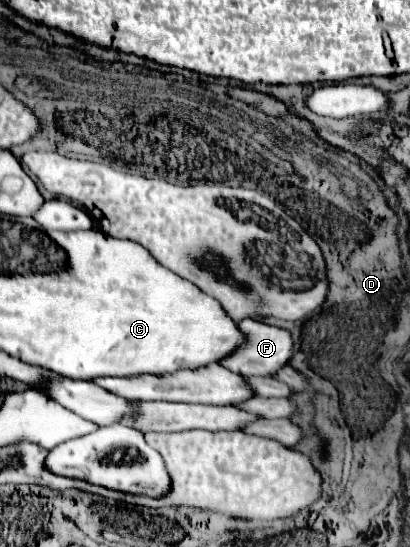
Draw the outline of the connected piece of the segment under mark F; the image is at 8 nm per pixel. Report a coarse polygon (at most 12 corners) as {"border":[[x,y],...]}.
{"border":[[242,320],[244,346],[220,366],[272,376],[294,352],[288,330]]}

